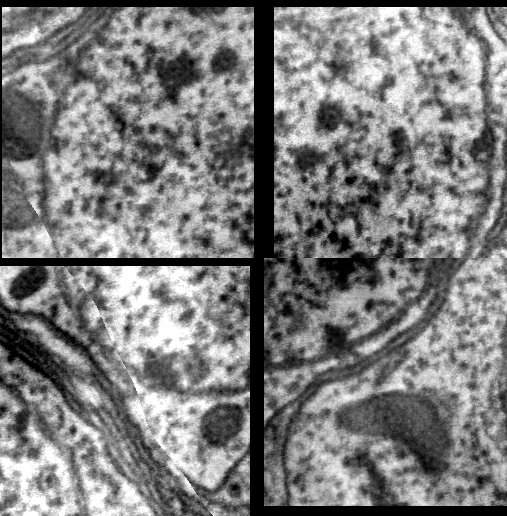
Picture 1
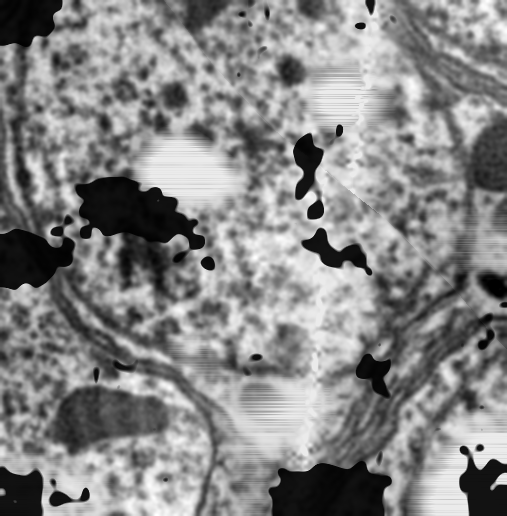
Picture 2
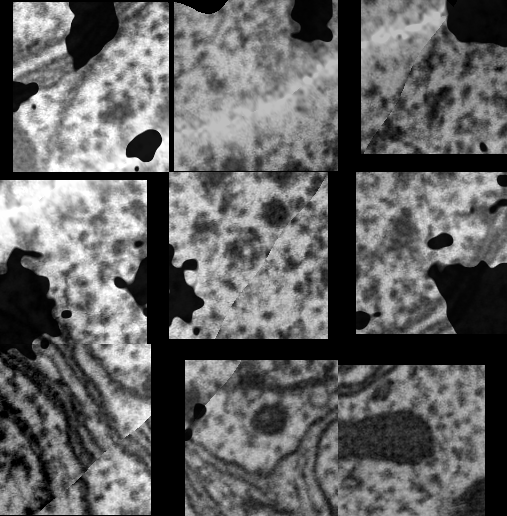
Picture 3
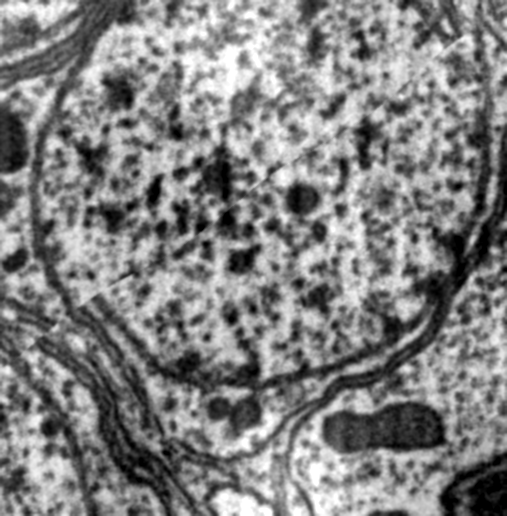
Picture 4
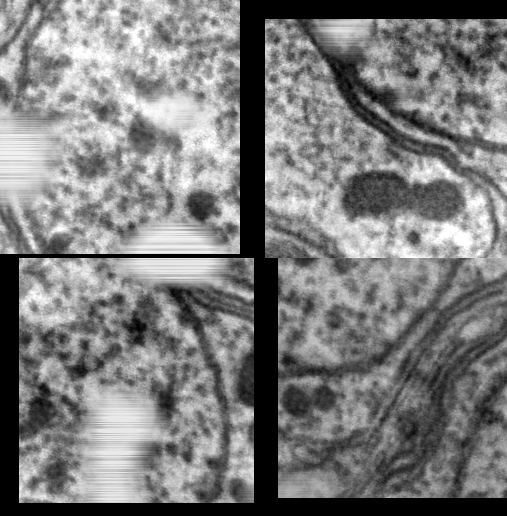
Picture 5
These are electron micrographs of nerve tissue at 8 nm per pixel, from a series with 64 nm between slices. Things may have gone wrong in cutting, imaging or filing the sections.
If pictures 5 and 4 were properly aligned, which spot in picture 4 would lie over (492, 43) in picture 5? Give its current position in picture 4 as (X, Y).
(290, 273)

